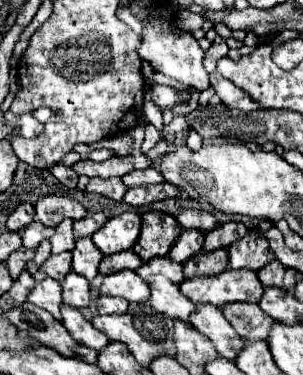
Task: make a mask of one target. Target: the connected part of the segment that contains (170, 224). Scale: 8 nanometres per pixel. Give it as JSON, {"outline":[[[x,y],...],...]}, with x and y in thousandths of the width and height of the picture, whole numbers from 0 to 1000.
{"outline":[[[508,560],[475,565],[469,613],[436,667],[475,699],[488,699],[508,683],[554,677],[561,656],[581,645],[594,619],[601,619],[601,603],[581,592],[574,576],[541,571],[541,565],[508,565]]]}

